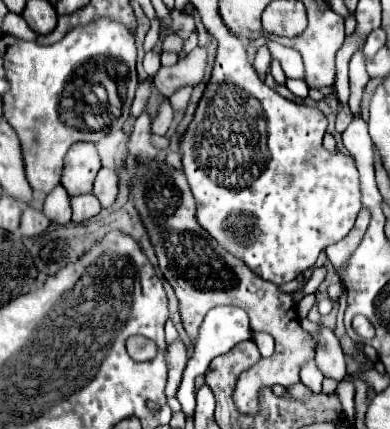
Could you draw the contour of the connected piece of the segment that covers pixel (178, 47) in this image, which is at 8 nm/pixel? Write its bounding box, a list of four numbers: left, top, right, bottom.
[163,34,183,54]

